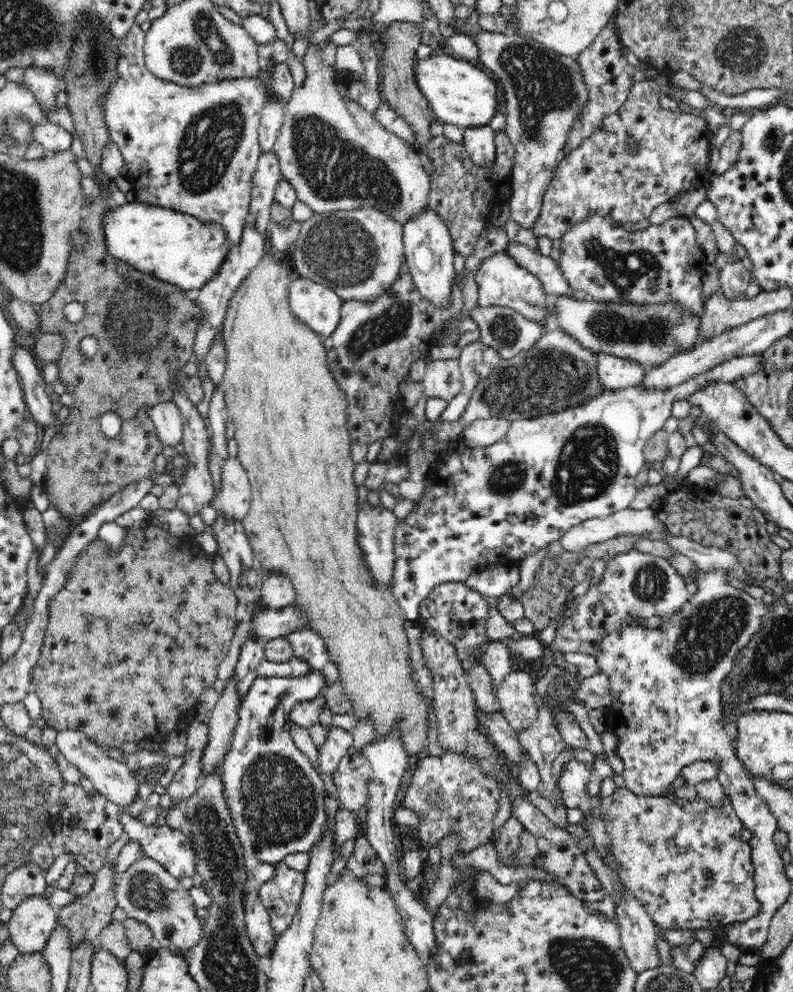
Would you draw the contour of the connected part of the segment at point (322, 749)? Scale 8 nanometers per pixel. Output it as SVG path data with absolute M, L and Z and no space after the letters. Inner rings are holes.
M344 728L328 729L326 738L318 744L319 757L316 769L322 774L333 775L342 758L354 746L354 743L352 732L348 732Z

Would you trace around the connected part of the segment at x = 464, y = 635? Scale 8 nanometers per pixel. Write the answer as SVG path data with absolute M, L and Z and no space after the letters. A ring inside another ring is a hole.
M464 582L438 585L421 603L419 617L417 626L420 628L422 624L424 631L436 633L438 637L447 640L455 648L460 662L481 656L478 648L488 640L485 625L489 618L489 604L478 590L468 587Z

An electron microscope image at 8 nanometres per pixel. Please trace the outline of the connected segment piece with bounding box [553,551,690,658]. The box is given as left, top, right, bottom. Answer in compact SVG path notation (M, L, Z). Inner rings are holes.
M637 551L612 557L600 581L579 598L574 613L558 628L553 643L555 652L578 653L596 658L597 640L606 631L622 631L625 625L640 625L641 622L644 627L660 628L665 619L680 611L690 598L686 583L679 570L665 558Z

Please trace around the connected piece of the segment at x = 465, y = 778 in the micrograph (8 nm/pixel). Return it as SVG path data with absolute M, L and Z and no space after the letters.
M443 749L440 756L425 754L414 762L408 788L402 792L402 797L402 807L412 808L420 816L419 827L412 828L412 834L418 839L420 848L424 848L424 853L450 832L459 836L456 852L469 852L490 840L492 822L499 807L500 788L482 771L478 761Z

